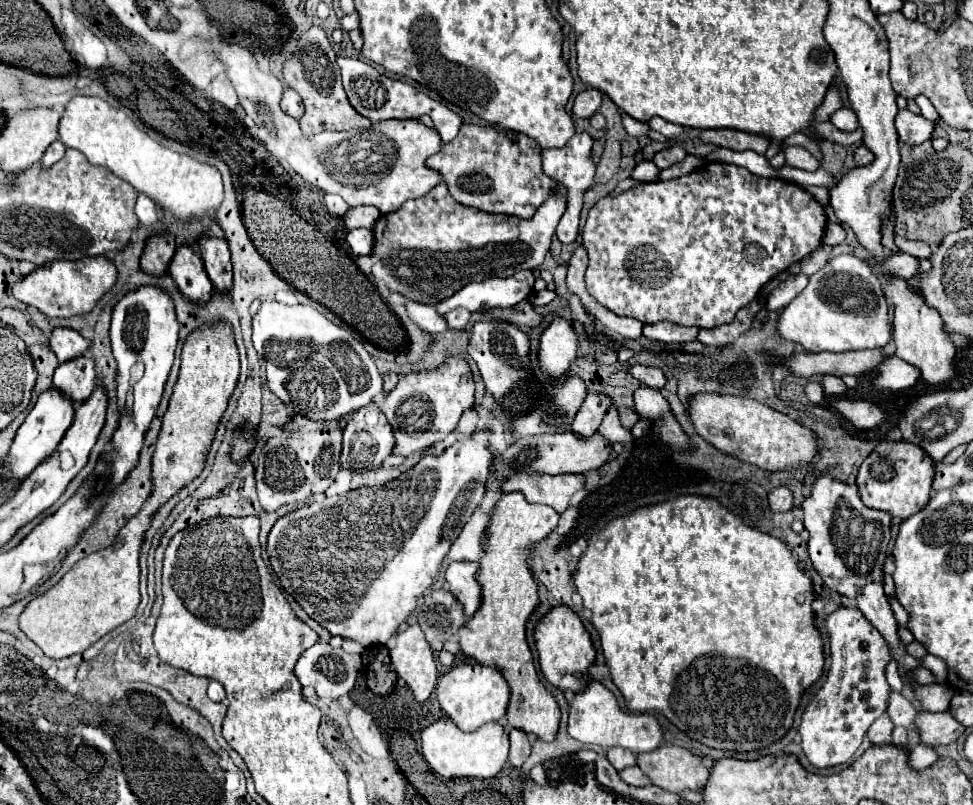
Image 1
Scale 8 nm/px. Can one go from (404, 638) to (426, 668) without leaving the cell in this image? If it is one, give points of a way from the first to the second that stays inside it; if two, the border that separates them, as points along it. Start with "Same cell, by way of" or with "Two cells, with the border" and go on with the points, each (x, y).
Same cell, by way of (413, 658)

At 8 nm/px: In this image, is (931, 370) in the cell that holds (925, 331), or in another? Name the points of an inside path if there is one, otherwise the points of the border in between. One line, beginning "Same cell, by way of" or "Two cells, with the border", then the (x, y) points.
Same cell, by way of (926, 361)

